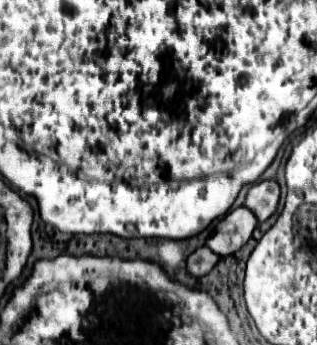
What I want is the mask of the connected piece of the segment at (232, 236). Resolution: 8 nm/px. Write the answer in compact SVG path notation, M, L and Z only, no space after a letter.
M236 208L216 224L216 230L206 240L206 246L218 256L234 254L250 240L256 224L256 216L248 208Z

